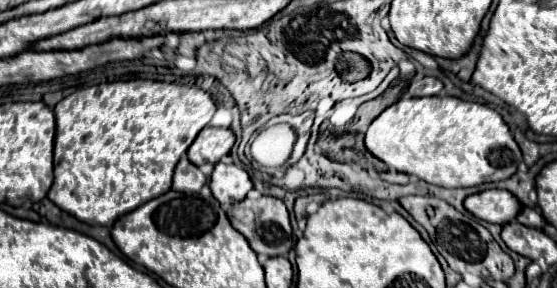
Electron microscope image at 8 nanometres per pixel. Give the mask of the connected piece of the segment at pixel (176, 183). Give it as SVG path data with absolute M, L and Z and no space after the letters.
M185 155L175 167L175 177L173 177L173 189L181 193L197 193L201 187L207 185L207 177L201 173L199 167L195 167Z

